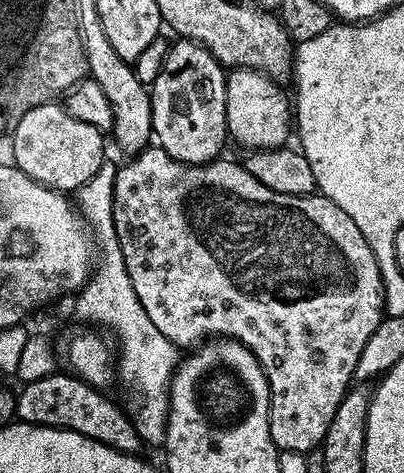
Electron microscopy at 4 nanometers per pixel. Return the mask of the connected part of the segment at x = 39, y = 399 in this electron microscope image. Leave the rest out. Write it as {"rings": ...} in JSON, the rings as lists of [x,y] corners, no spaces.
{"rings":[[[53,373],[42,377],[42,381],[30,381],[19,388],[16,396],[16,419],[21,423],[36,423],[39,427],[61,427],[67,431],[77,431],[107,447],[113,447],[125,453],[141,450],[140,434],[132,424],[132,417],[123,406],[112,399],[107,399],[105,392],[91,387],[85,379],[78,379],[71,373]]]}

